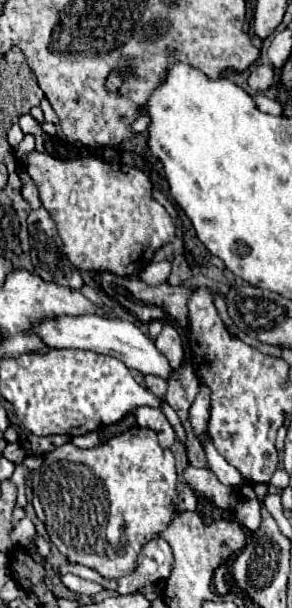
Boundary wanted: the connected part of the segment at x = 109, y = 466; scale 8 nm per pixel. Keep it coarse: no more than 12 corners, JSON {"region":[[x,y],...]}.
{"region":[[140,426],[32,480],[70,562],[128,576],[172,520],[174,454]]}

